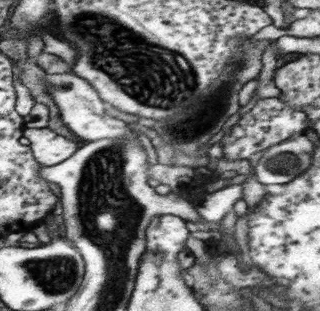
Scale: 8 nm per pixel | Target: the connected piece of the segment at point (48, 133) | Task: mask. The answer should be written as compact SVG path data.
M25 128L24 136L30 141L35 159L44 167L67 161L84 145L82 139L66 139L49 128Z

